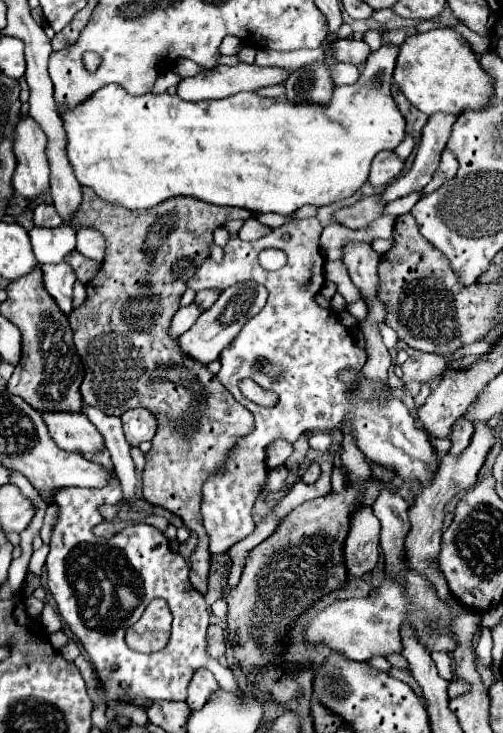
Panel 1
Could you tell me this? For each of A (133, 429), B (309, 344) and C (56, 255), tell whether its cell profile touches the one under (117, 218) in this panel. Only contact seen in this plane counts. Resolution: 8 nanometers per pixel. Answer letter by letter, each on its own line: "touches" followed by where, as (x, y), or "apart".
A: touches (150, 412)
B: touches (240, 404)
C: touches (71, 226)

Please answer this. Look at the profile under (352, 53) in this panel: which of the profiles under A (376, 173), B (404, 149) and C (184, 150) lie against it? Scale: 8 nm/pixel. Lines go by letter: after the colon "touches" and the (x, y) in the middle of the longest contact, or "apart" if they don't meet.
A: apart
B: apart
C: touches (366, 60)

